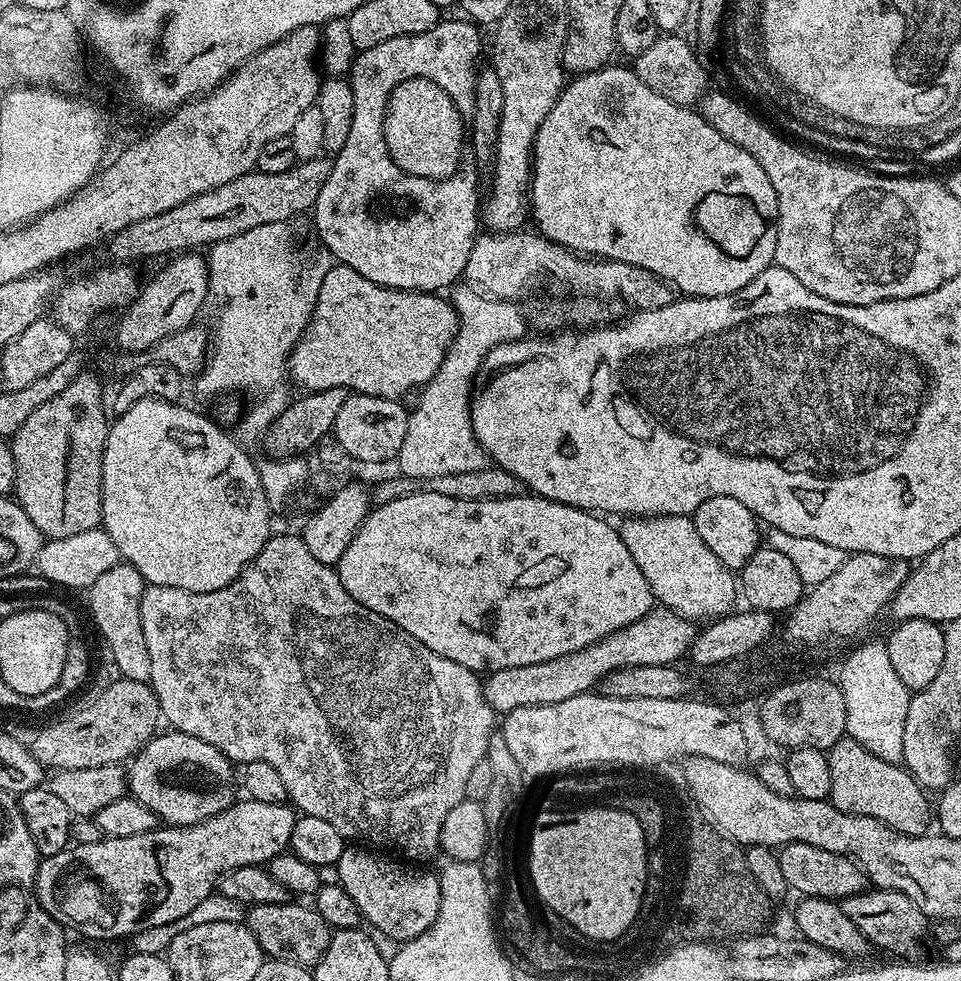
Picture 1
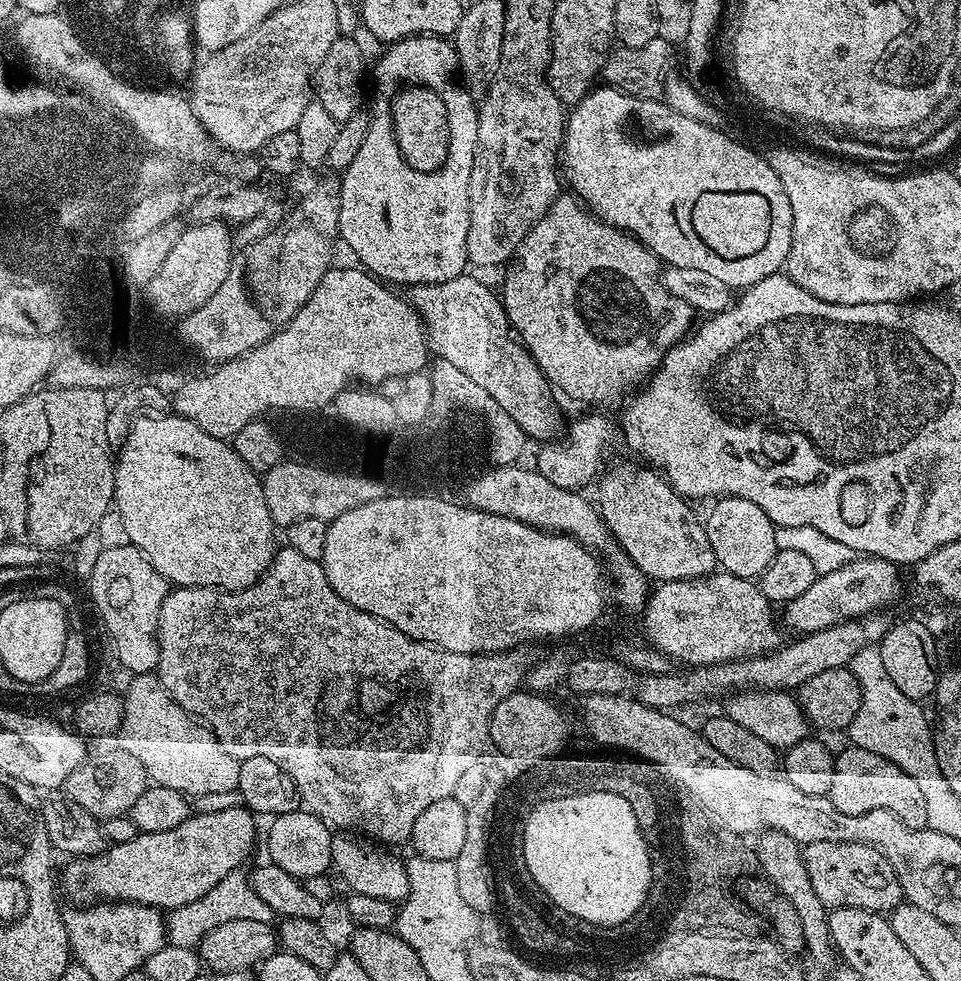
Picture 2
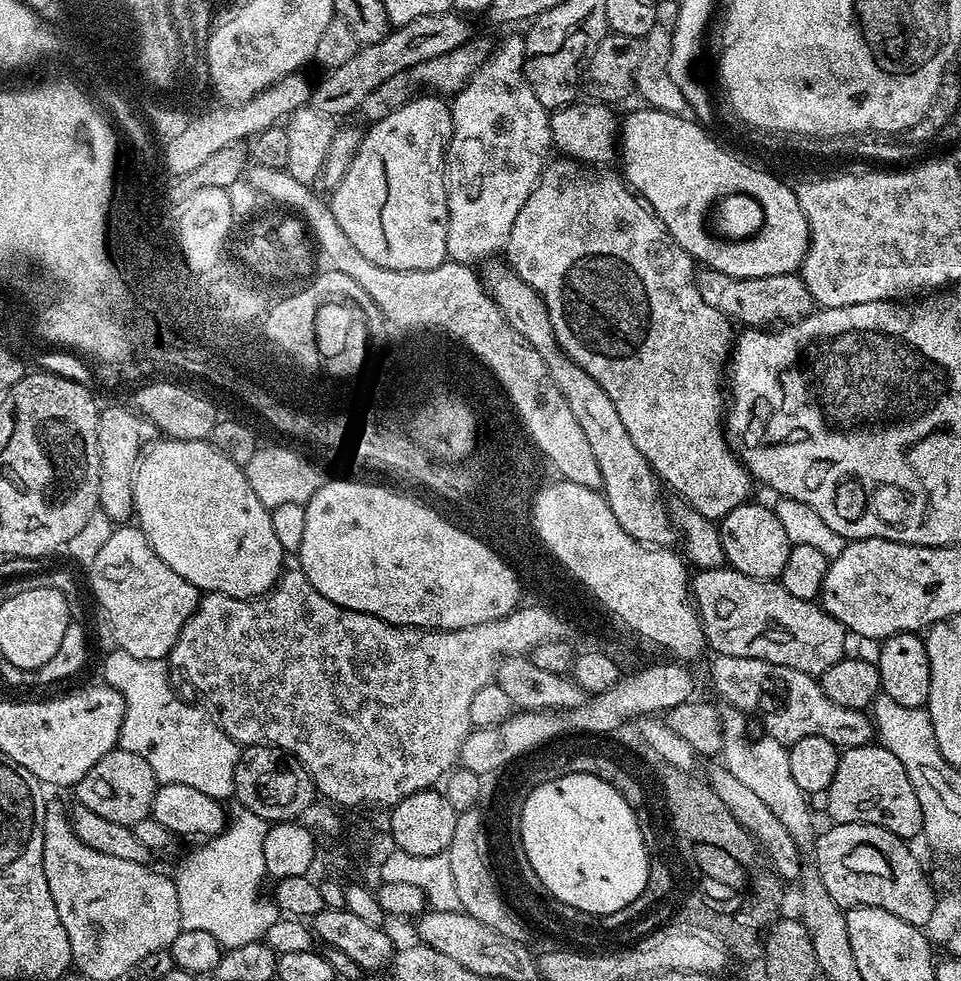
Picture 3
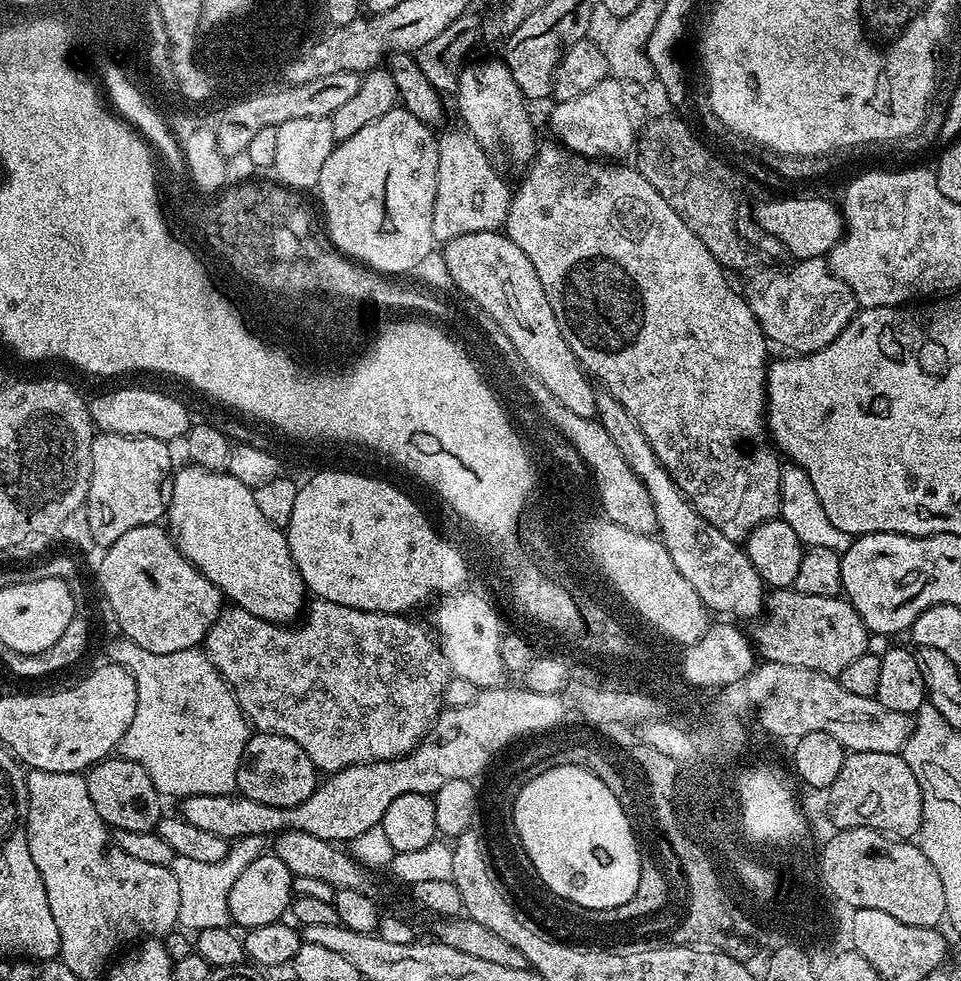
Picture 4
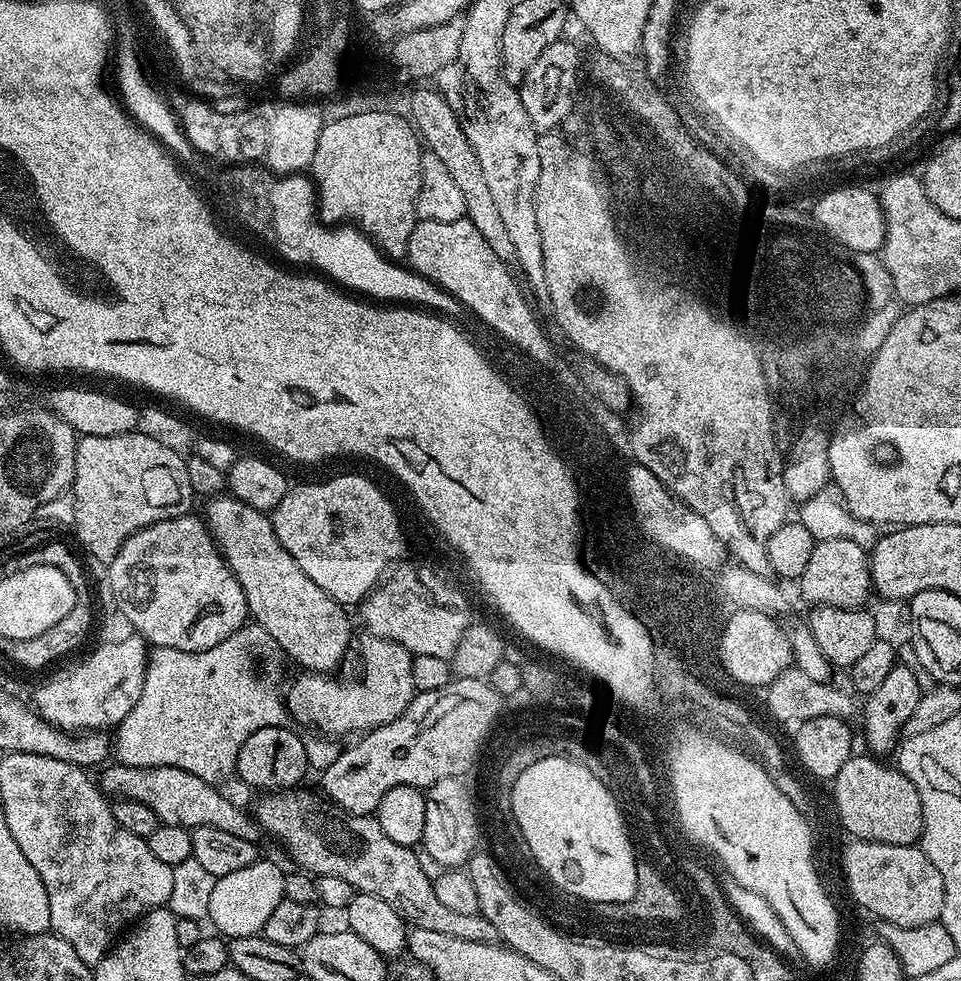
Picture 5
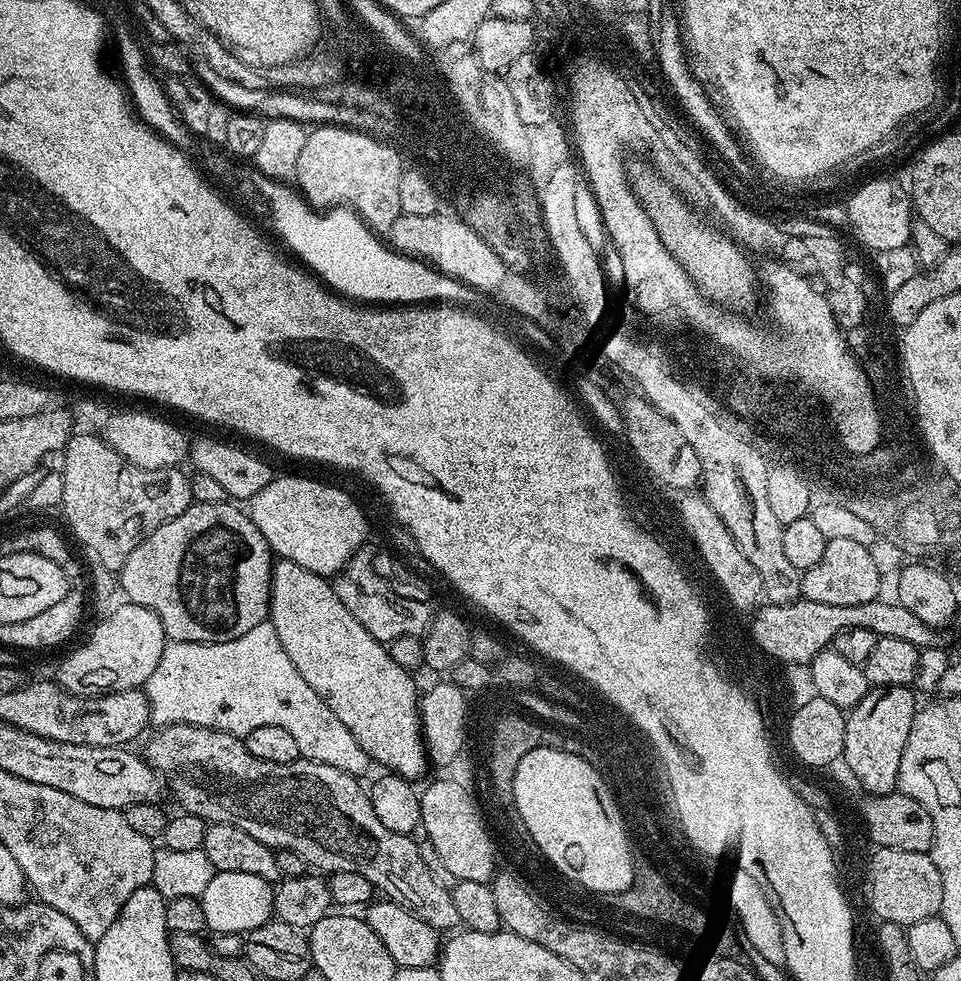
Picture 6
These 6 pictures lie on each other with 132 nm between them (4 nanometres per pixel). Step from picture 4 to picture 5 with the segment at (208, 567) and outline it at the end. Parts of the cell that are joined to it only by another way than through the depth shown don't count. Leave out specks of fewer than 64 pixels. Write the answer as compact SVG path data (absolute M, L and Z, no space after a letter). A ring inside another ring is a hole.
M230 494L209 499L207 504L208 531L212 533L216 547L224 555L224 560L246 594L251 619L259 624L262 630L266 630L266 634L270 634L277 649L280 647L294 663L301 664L301 669L325 674L335 673L335 668L343 662L348 647L351 644L353 647L354 644L352 624L344 613L347 612L345 605L330 598L330 594L326 594L326 590L322 590L318 582L310 582L310 578L306 578L306 570L302 570L302 566L298 566L298 562L294 562L294 558L290 558L290 554L278 542L278 534L274 534L272 521L265 513L254 510L254 506L246 506Z

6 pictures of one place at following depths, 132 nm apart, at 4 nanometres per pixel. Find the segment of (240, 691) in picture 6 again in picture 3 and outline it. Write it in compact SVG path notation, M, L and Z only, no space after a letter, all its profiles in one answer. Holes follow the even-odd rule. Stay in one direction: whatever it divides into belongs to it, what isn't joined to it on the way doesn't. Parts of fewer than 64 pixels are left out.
M113 647L111 651L104 656L102 680L108 687L118 690L118 694L122 694L124 699L119 747L125 748L130 754L141 756L150 766L150 770L154 770L160 784L190 786L201 794L210 794L210 798L227 801L227 796L231 797L236 790L234 770L242 751L241 745L230 739L211 715L208 717L202 709L172 696L172 684L168 681L170 668L164 660L134 658L134 654L126 654L126 650L118 647Z

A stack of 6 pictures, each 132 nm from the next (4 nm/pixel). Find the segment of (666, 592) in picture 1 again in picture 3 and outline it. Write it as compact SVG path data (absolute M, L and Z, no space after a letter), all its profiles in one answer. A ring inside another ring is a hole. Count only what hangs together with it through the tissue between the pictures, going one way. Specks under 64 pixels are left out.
M500 258L483 261L478 275L484 283L484 289L492 295L494 302L502 310L506 322L527 344L534 346L534 350L546 364L550 378L554 378L554 386L558 386L562 398L566 398L566 406L570 406L578 426L582 426L582 434L586 434L586 442L590 442L590 451L593 452L598 470L602 474L602 495L614 518L618 518L618 526L622 526L626 534L642 544L671 545L671 540L677 539L678 532L673 525L669 505L664 505L664 500L660 497L661 485L656 473L652 471L646 458L642 458L638 446L634 446L622 418L618 418L618 410L614 410L614 402L606 398L606 390L602 390L602 386L598 386L598 382L594 382L594 378L590 378L558 346L550 326L550 316L540 295L526 282L522 282L516 271Z

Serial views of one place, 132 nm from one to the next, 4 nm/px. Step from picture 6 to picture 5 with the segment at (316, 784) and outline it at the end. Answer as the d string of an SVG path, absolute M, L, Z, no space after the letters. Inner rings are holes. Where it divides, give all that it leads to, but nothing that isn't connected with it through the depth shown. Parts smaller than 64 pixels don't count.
M307 787L286 788L282 792L265 792L259 798L254 819L265 833L284 843L284 848L297 860L299 867L313 877L331 874L350 882L357 892L374 894L403 916L409 925L438 930L466 942L493 943L497 939L494 926L482 915L454 914L443 902L438 902L434 886L419 866L417 853L406 846L398 846L386 838L375 815L355 816L342 810L323 795L307 792Z

